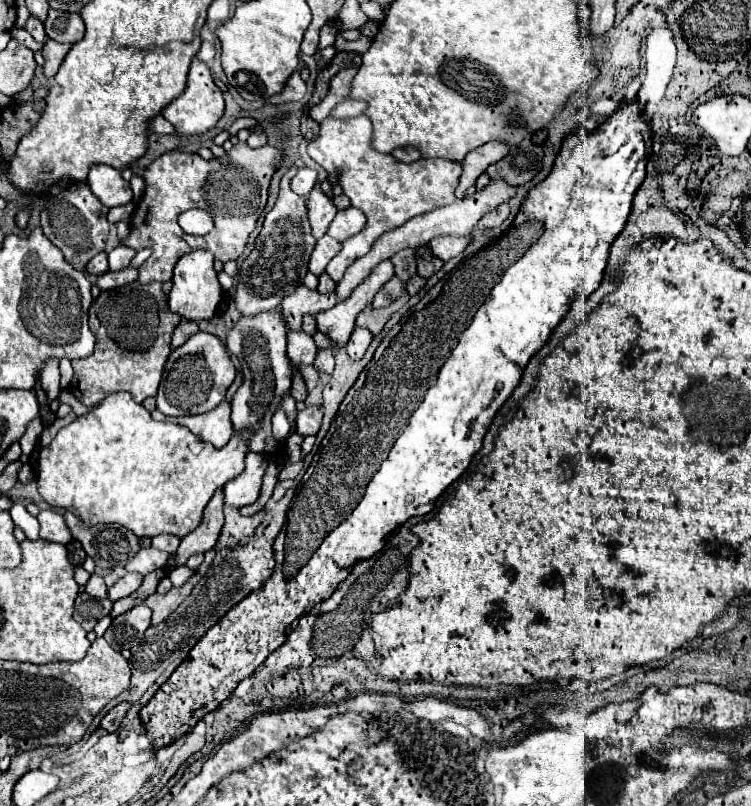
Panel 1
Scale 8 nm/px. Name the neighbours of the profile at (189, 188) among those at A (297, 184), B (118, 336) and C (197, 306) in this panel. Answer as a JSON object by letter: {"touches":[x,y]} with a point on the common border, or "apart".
{"A":"apart","B":{"touches":[149,282]},"C":{"touches":[190,252]}}

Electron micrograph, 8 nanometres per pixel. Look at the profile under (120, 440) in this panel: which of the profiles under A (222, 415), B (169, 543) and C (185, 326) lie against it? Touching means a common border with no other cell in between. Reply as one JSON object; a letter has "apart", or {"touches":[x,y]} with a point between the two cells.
{"A":{"touches":[172,422]},"B":{"touches":[168,534]},"C":"apart"}

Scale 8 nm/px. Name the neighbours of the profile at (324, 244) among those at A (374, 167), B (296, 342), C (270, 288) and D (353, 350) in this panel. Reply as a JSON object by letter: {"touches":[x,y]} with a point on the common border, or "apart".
{"A":{"touches":[332,257]},"B":"apart","C":{"touches":[310,255]},"D":"apart"}

